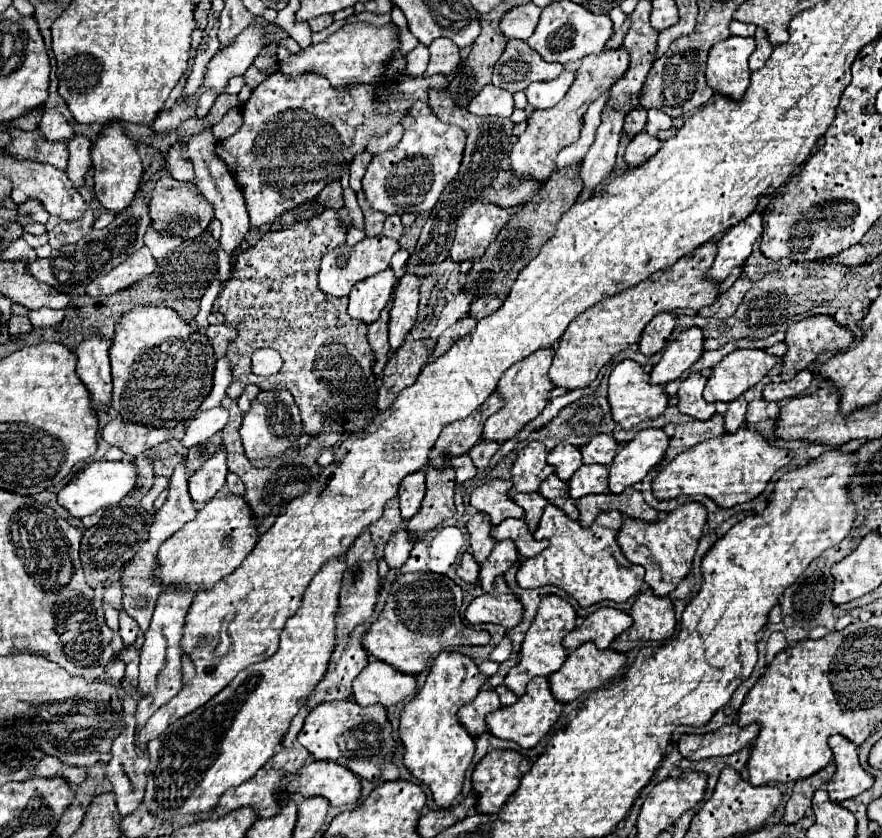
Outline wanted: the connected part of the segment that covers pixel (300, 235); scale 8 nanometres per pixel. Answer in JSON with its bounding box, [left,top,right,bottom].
[218,210,378,436]

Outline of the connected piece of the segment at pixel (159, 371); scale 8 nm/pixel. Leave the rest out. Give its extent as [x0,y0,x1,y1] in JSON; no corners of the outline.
[110,306,216,428]

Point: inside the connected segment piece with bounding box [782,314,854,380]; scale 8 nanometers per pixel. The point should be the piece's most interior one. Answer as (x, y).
(806, 338)

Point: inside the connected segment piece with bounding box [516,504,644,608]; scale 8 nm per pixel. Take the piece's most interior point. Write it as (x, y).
(587, 562)

